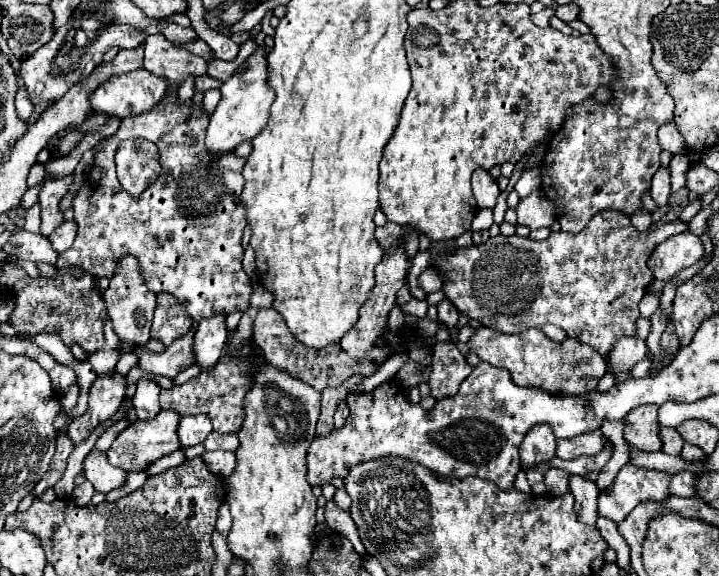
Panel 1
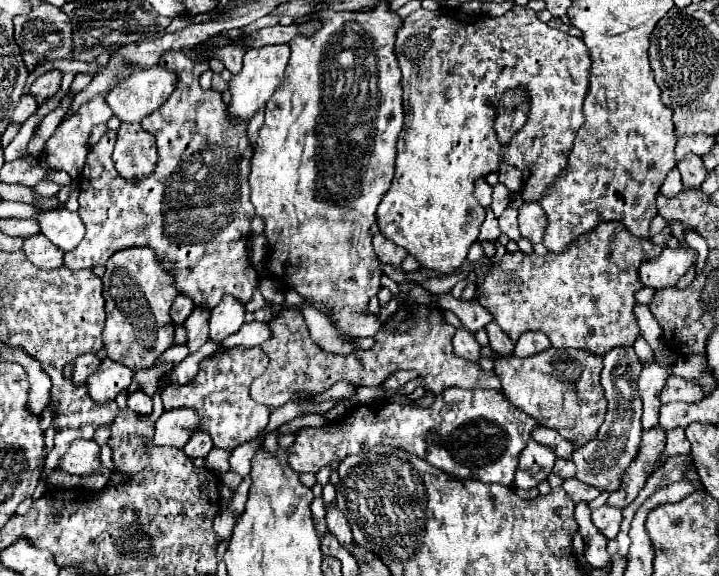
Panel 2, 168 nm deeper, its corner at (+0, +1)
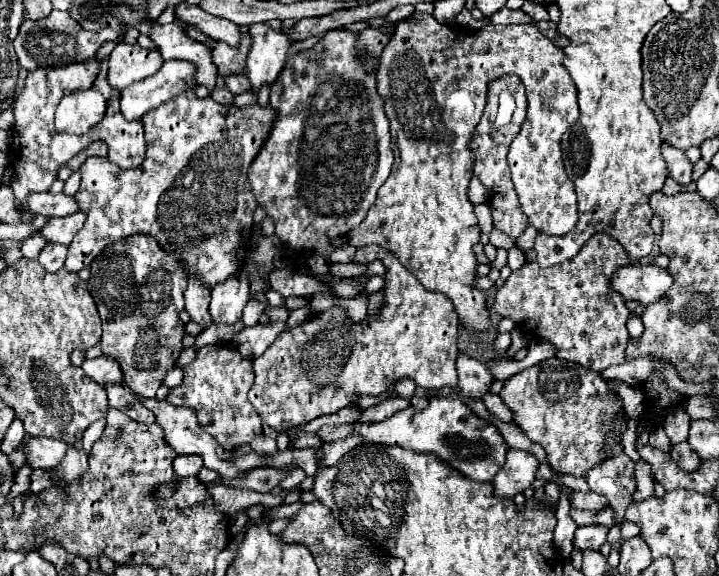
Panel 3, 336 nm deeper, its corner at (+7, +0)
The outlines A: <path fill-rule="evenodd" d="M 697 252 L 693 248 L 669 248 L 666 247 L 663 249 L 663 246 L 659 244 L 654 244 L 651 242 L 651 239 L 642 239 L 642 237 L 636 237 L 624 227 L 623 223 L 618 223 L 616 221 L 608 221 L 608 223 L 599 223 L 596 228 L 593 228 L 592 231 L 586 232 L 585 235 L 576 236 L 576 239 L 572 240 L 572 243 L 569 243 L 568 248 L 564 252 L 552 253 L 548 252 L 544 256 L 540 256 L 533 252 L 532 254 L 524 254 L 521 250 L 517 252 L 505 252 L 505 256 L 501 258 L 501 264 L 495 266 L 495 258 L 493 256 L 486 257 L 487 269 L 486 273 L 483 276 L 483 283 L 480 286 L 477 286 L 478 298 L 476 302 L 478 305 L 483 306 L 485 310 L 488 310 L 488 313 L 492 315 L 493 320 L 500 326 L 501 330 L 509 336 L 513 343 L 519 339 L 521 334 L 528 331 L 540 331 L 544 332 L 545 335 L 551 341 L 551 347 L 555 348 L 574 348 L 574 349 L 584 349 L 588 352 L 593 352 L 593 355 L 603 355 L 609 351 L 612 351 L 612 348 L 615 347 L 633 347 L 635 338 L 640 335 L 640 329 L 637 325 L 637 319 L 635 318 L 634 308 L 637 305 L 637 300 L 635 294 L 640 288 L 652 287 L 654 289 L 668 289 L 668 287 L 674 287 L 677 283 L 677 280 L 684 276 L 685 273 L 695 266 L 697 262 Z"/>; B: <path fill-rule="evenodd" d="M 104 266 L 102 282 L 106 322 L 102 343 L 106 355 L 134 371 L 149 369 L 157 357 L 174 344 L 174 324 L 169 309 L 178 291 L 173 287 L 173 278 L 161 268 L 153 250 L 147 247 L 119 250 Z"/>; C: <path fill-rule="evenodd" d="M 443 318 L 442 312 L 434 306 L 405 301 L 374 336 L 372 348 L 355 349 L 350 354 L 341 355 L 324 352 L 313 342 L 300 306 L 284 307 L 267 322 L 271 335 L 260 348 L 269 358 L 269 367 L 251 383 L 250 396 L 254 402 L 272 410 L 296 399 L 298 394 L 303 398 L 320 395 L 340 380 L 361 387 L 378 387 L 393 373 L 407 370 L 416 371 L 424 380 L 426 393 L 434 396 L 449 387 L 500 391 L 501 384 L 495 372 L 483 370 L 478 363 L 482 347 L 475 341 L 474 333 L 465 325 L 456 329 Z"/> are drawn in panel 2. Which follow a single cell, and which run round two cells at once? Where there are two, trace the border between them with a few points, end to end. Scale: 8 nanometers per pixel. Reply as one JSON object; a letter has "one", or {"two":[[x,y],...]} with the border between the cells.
{"A":{"two":[[663,249],[659,255],[649,259],[637,270],[637,277],[643,285]]},"B":"one","C":{"two":[[456,329],[451,339],[453,352],[464,359],[471,359],[477,363]]}}

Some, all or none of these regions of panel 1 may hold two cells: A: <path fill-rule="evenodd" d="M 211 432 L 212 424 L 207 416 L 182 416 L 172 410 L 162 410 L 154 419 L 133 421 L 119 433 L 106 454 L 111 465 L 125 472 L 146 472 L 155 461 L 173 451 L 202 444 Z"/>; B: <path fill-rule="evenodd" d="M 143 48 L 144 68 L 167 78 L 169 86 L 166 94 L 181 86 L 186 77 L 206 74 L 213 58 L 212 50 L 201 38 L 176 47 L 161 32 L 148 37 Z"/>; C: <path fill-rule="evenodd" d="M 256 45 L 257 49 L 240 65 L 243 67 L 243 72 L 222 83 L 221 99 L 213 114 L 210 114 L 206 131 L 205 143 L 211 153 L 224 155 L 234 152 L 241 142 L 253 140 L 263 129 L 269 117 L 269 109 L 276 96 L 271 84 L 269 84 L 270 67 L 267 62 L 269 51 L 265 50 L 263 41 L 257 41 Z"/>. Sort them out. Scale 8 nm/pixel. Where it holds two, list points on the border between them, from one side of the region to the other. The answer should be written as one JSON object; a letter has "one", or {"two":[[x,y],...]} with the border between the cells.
{"A":{"two":[[181,415],[176,430],[181,447]]},"B":{"two":[[183,47],[196,54],[209,59]]},"C":"one"}

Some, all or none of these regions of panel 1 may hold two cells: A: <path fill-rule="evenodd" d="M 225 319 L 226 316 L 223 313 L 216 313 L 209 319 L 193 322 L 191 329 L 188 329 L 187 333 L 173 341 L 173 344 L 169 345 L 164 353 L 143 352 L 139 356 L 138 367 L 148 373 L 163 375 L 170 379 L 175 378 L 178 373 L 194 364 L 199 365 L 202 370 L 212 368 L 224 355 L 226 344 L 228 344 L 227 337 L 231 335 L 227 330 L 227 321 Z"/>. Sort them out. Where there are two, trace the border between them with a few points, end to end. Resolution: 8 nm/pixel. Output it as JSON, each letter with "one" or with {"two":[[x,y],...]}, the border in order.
{"A":{"two":[[198,322],[194,330],[192,344],[196,363]]}}

